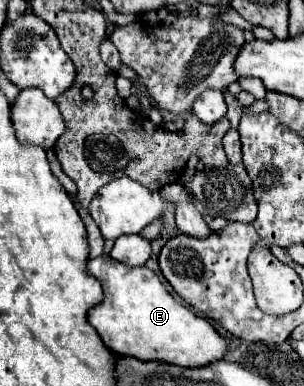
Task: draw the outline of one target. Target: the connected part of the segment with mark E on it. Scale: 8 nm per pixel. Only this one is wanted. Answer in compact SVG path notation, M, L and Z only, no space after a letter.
M108 255L90 259L86 271L102 283L104 299L88 311L88 323L112 353L130 355L142 361L166 361L180 367L202 367L226 353L226 341L202 317L178 303L148 267L130 267Z

